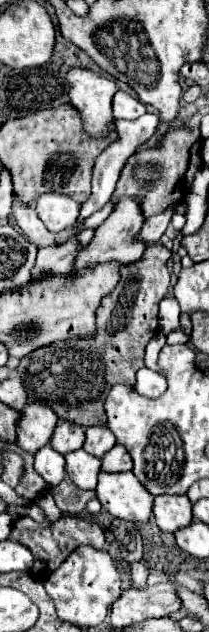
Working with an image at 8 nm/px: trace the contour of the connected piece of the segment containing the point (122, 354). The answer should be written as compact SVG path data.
M150 244L144 250L140 260L130 262L120 268L118 286L108 296L102 298L96 310L96 334L90 340L70 338L64 342L52 342L48 346L42 346L30 352L28 356L20 360L16 372L22 378L28 400L50 406L60 418L68 422L76 422L82 428L88 428L92 424L106 424L106 412L104 412L106 394L110 392L114 384L134 386L136 372L144 366L144 348L158 330L158 304L162 298L168 296L168 286L170 286L170 274L166 266L170 256L172 252L166 246Z

